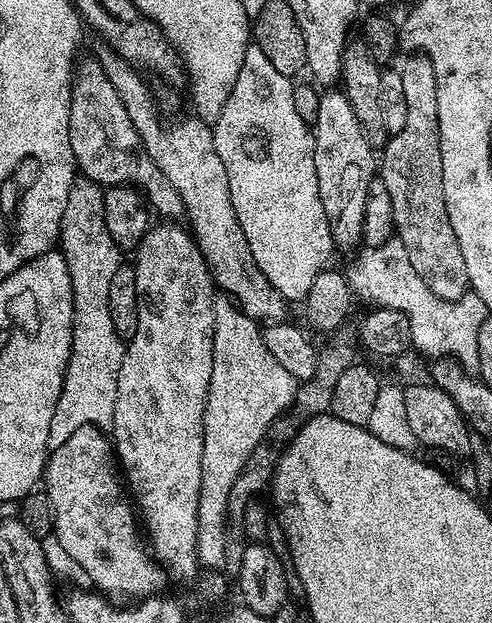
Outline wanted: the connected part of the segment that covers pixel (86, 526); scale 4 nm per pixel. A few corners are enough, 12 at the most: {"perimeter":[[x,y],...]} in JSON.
{"perimeter":[[82,427],[42,489],[58,543],[99,592],[135,603],[169,574],[138,532],[114,446]]}

